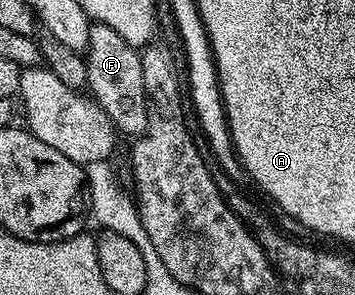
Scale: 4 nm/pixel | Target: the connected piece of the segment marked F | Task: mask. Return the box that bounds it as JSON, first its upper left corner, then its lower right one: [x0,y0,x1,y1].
[84,23,148,139]

